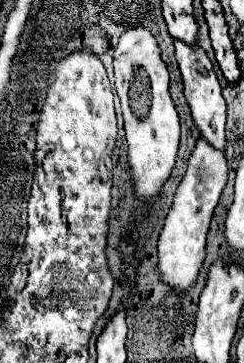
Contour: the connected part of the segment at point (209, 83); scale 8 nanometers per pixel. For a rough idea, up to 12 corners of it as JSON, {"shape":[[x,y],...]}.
{"shape":[[175,41],[183,93],[211,147],[225,151],[225,99],[205,51]]}

